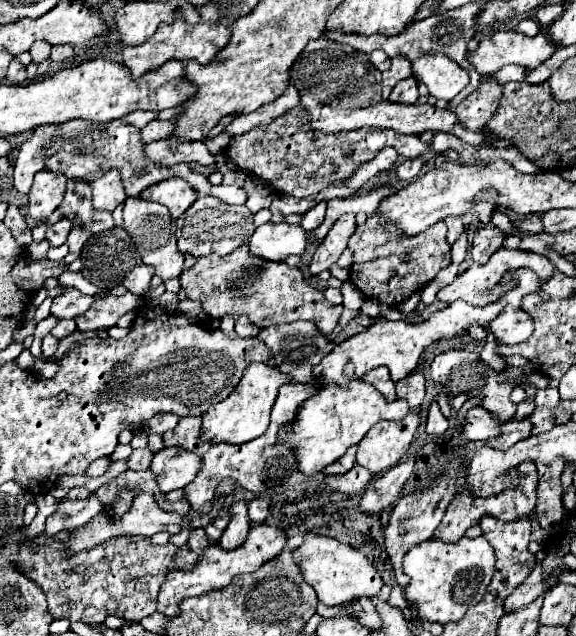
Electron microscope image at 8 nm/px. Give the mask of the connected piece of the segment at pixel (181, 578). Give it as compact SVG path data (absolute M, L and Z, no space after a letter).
M256 525L256 527L250 529L248 539L244 541L244 545L240 545L238 549L224 551L224 549L220 549L216 545L206 547L192 571L184 571L184 569L172 569L172 571L168 571L164 583L160 585L160 591L158 591L156 611L160 611L166 617L176 615L178 605L180 605L180 601L184 597L196 597L196 595L202 595L206 591L224 589L232 581L234 575L238 575L238 573L252 573L262 563L266 563L268 559L272 559L274 555L278 555L282 551L284 543L286 543L286 537L284 537L282 529L270 527L270 525Z

